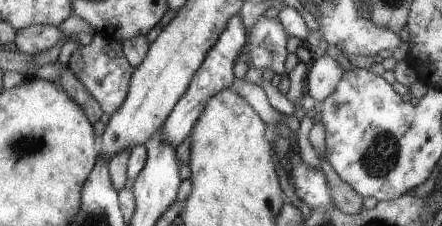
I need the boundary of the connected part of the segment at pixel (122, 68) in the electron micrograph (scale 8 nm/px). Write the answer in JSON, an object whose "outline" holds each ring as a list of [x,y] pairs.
{"outline":[[[95,33],[90,44],[79,45],[78,49],[72,52],[68,65],[81,79],[82,84],[100,102],[101,108],[105,109],[106,114],[112,115],[122,106],[129,94],[130,81],[135,68],[125,56],[110,57],[105,52],[105,47],[108,45],[110,42],[106,38]]]}

